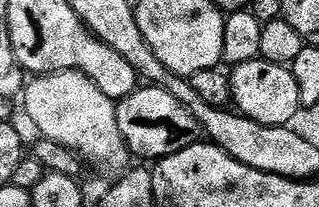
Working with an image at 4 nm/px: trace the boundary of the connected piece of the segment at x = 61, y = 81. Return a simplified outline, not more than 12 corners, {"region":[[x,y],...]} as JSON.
{"region":[[80,71],[32,78],[21,102],[42,138],[111,177],[133,156],[116,100]]}

